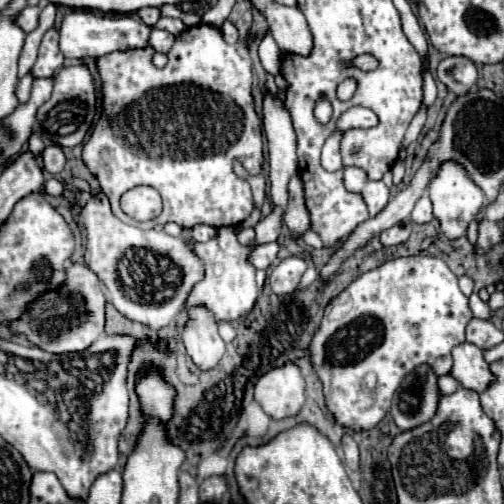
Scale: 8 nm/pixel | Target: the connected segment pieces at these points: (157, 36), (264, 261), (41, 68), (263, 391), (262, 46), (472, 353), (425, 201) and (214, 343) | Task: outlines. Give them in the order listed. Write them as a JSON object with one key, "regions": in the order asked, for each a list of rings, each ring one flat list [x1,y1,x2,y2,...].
{"regions":[[[153,28,153,30,151,30,149,44,151,44,157,52,165,52,165,54,167,54,167,52,171,50,173,42,175,42,175,36,173,36,171,32,167,32,167,30,159,30,159,28]],[[269,242,269,244,261,244,261,246,255,246,249,254,249,262,255,266,255,268,269,268,277,258,277,242]],[[55,28,45,32,41,46,39,46,39,58,31,70,33,78,51,78,55,74,55,70,59,70,63,66,65,58,57,46,57,40,59,40,59,32]],[[285,364,263,374,255,384,255,400,273,420,299,414,305,404,305,382,299,368]],[[271,34,261,38,261,42,259,42,259,58,261,58,263,68,269,74,275,76,279,72,279,68,281,68,281,50,277,48,275,40,271,38]],[[463,342,453,348,453,368,451,376,467,390,483,392,491,382,493,374,489,372,489,364,483,360,483,350]],[[423,194,419,198,419,202,415,204,413,212,411,212,411,220,415,224,425,224,425,222,431,222,433,220,433,212,431,212,431,200,427,194]],[[191,308,189,322,181,330,181,340,193,364,207,372,217,366,225,354,225,342,217,332,217,324,207,308]]]}

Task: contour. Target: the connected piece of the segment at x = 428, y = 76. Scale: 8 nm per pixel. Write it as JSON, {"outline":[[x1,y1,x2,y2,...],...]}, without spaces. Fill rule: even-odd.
{"outline":[[429,69,423,71,423,104,429,107,437,98,437,85]]}

